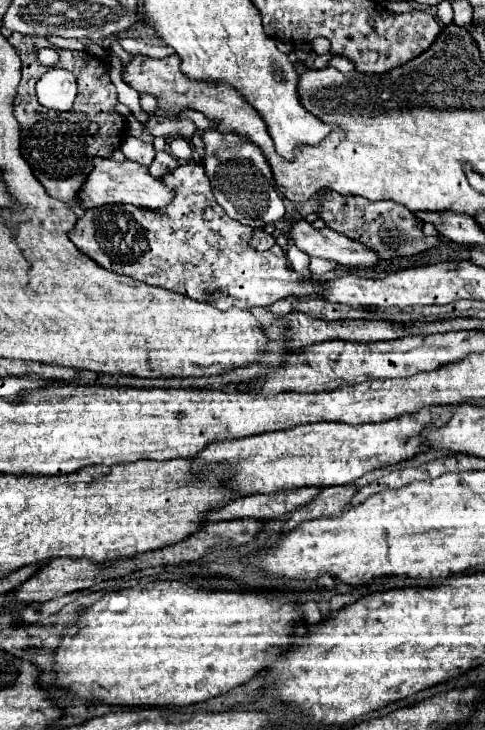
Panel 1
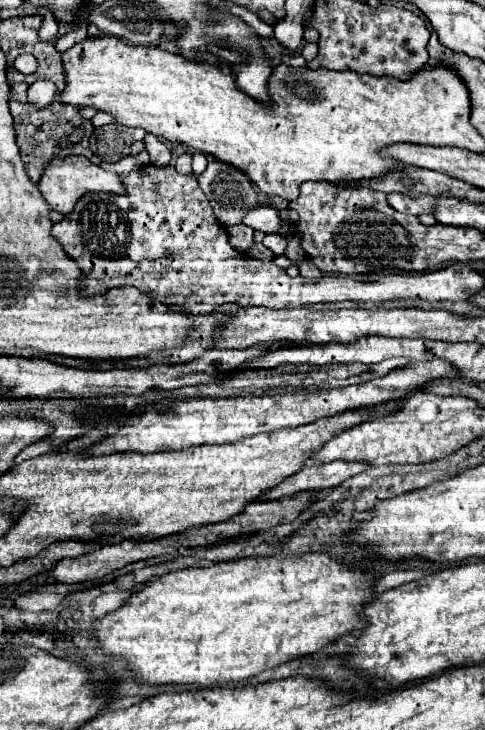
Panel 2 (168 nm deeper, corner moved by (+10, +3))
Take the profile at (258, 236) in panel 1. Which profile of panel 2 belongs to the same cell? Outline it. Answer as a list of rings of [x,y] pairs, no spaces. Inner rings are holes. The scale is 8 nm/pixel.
[[[238,223],[236,227],[230,227],[230,229],[228,229],[228,239],[230,239],[232,247],[236,247],[236,249],[242,251],[242,253],[246,253],[246,251],[254,245],[252,233],[254,233],[254,229],[250,229],[250,227],[244,225],[244,223]]]

